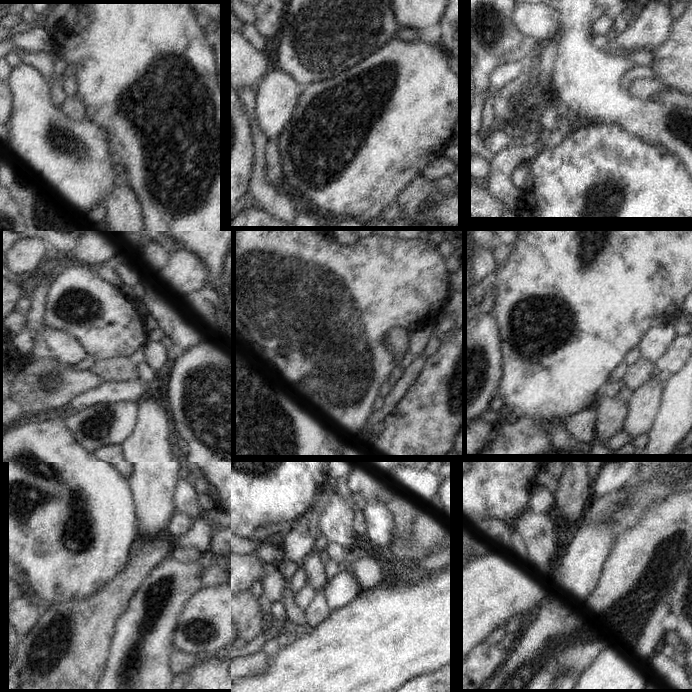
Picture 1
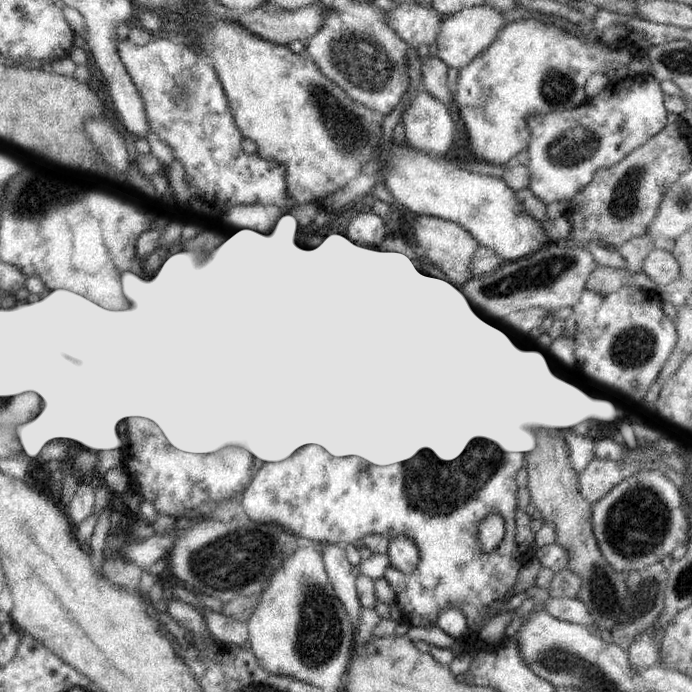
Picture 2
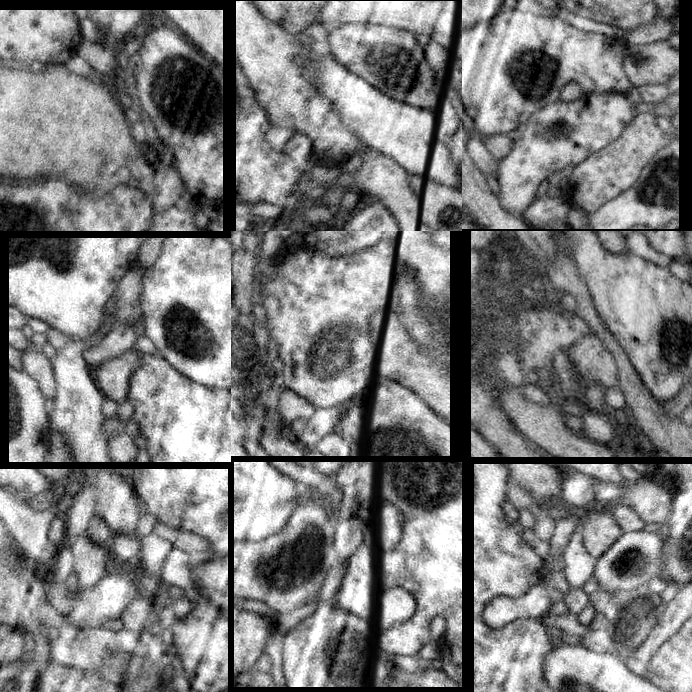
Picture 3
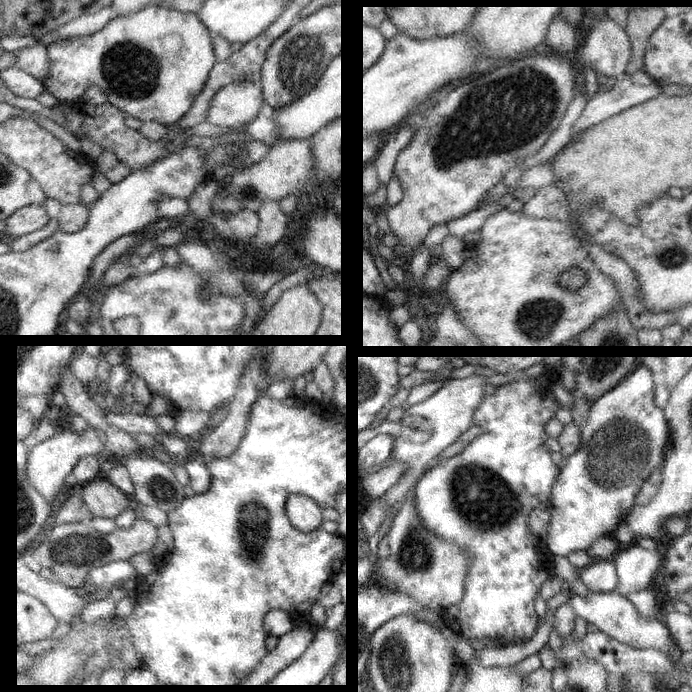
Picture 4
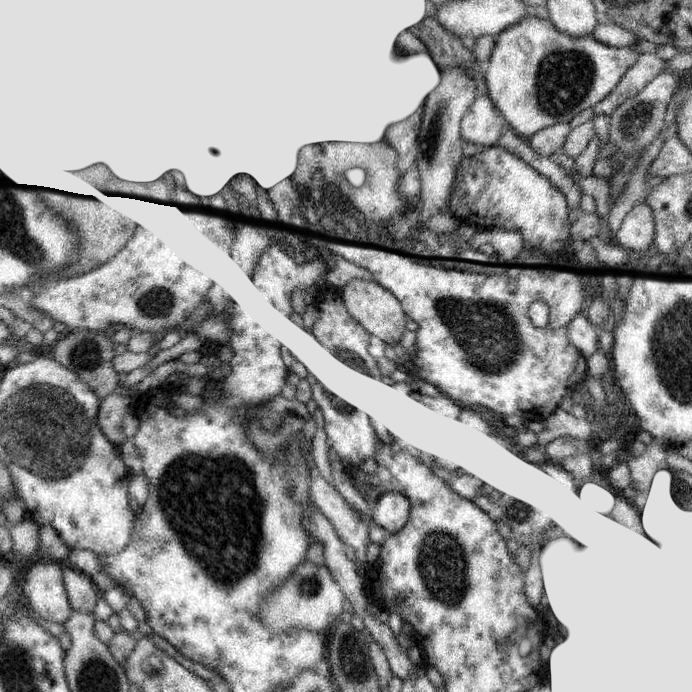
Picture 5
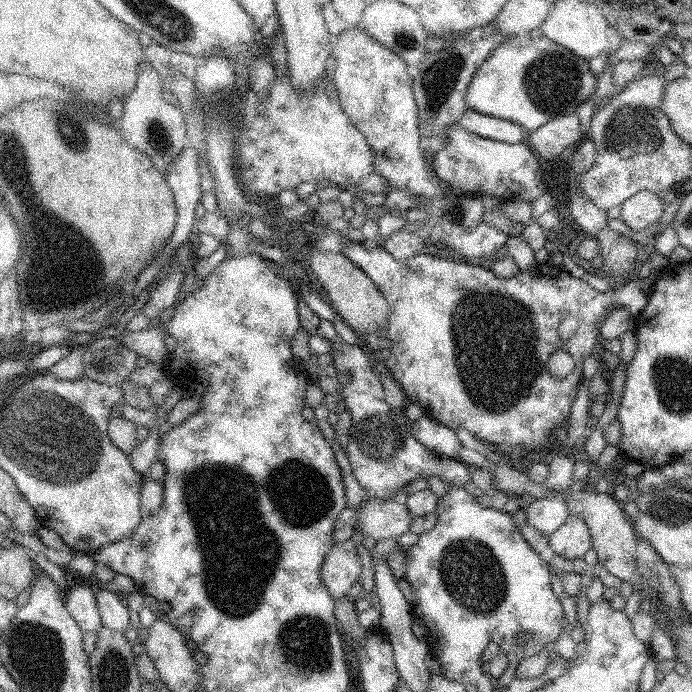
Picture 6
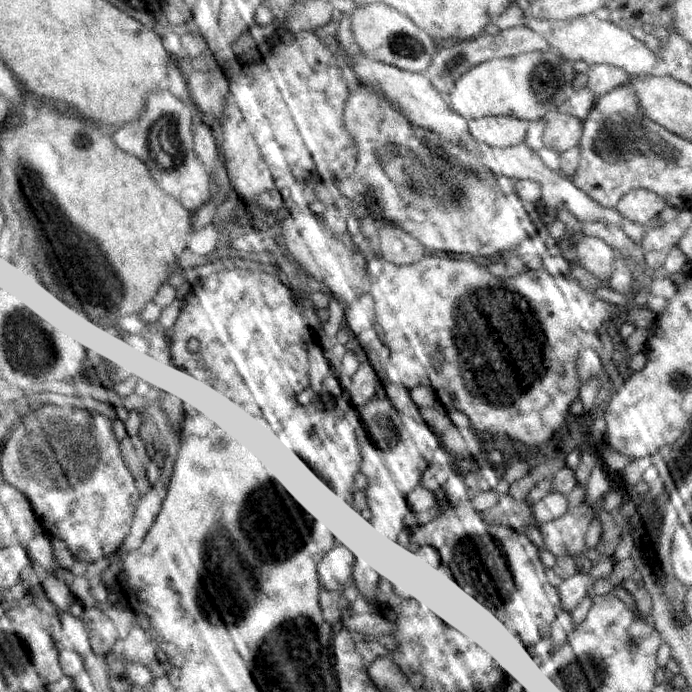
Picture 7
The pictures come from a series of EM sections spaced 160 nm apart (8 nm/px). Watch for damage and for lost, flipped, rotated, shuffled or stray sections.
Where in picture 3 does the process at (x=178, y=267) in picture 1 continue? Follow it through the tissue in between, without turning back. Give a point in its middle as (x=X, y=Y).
(x=445, y=209)

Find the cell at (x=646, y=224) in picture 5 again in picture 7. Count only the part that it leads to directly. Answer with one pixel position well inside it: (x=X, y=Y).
(x=639, y=206)

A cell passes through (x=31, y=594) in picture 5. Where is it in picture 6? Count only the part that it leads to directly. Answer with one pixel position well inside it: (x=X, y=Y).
(x=81, y=601)

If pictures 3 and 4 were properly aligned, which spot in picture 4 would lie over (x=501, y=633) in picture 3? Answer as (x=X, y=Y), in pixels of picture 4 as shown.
(x=213, y=608)

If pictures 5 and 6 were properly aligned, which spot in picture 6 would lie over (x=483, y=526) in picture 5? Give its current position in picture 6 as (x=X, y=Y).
(x=508, y=523)

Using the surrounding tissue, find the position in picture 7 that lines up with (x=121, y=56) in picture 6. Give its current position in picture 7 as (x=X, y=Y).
(x=125, y=47)

